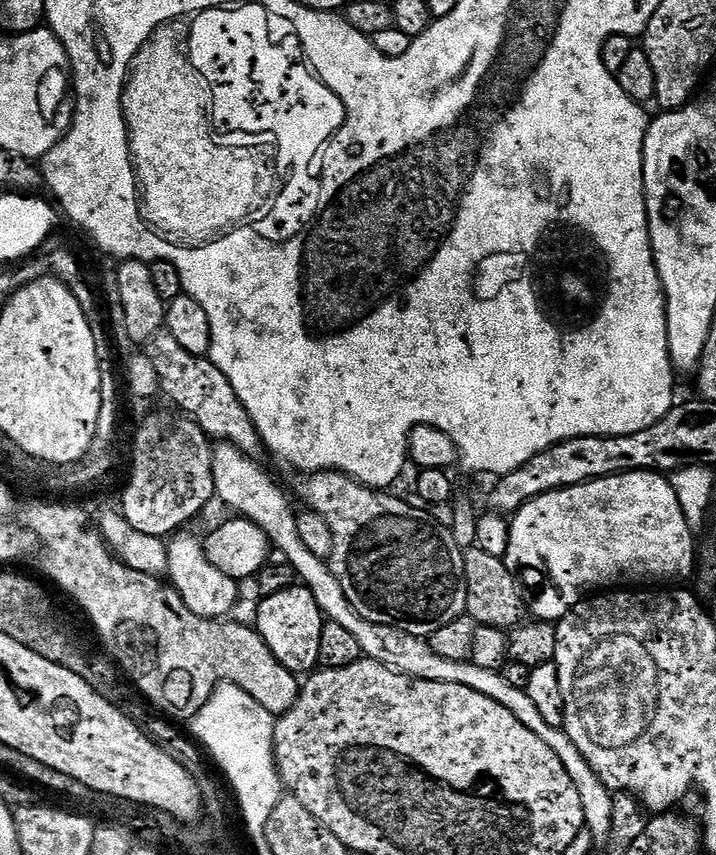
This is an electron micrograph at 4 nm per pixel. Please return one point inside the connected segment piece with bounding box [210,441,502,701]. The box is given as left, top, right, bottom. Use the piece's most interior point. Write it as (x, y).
(245, 487)

